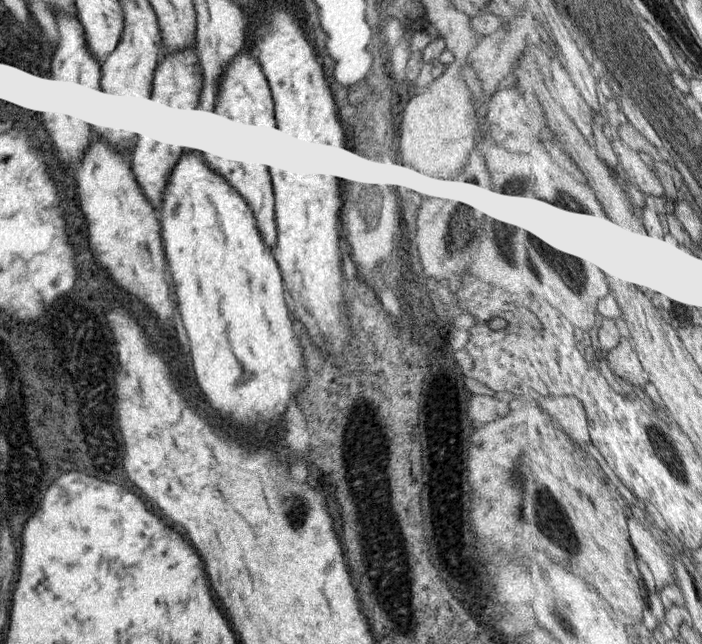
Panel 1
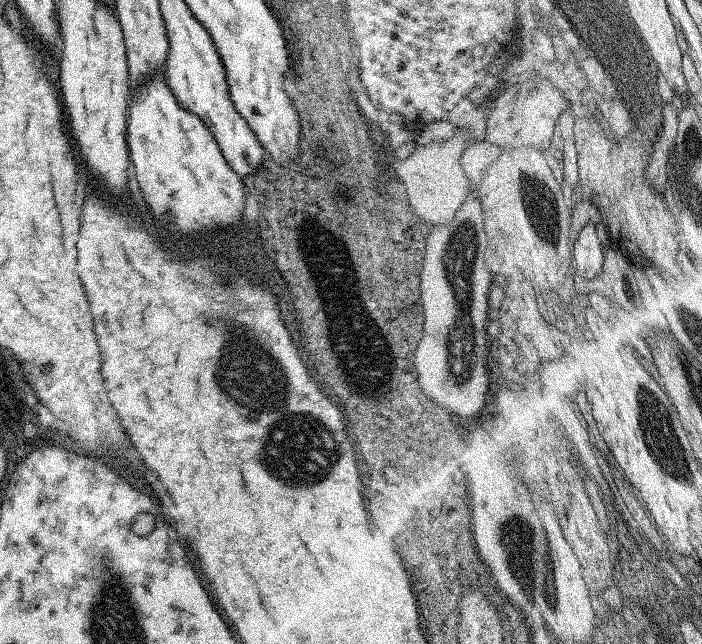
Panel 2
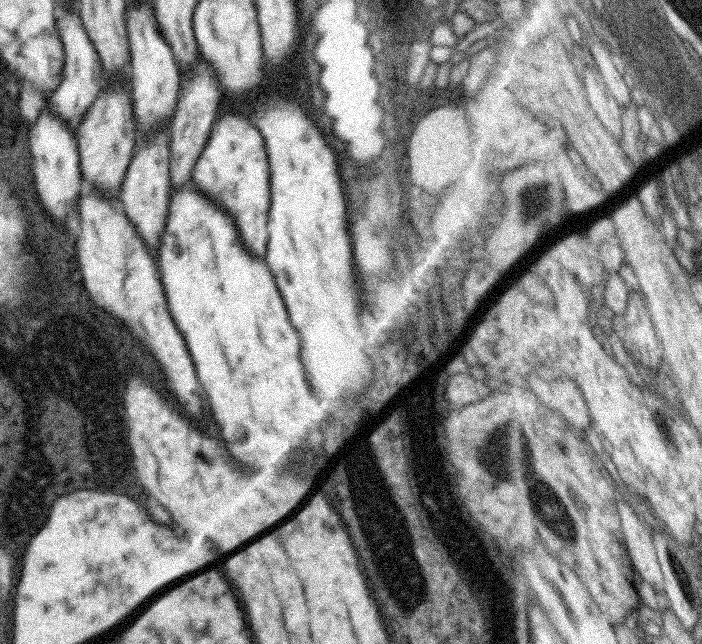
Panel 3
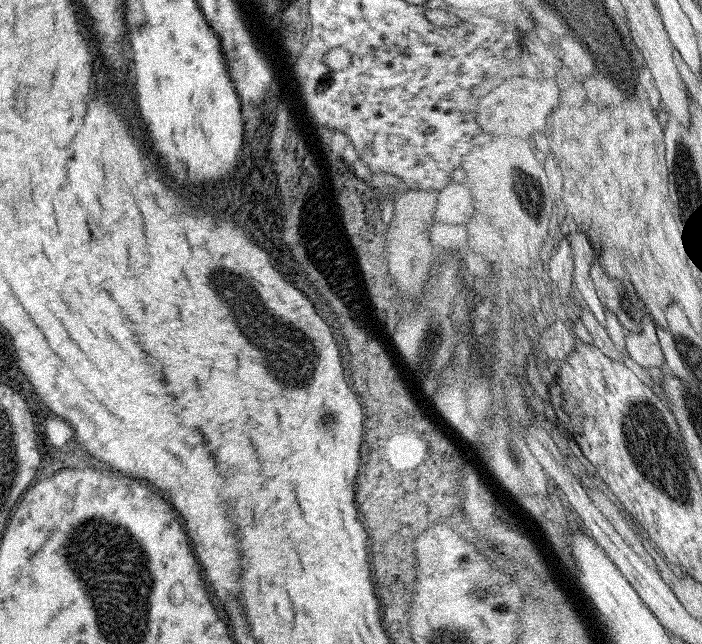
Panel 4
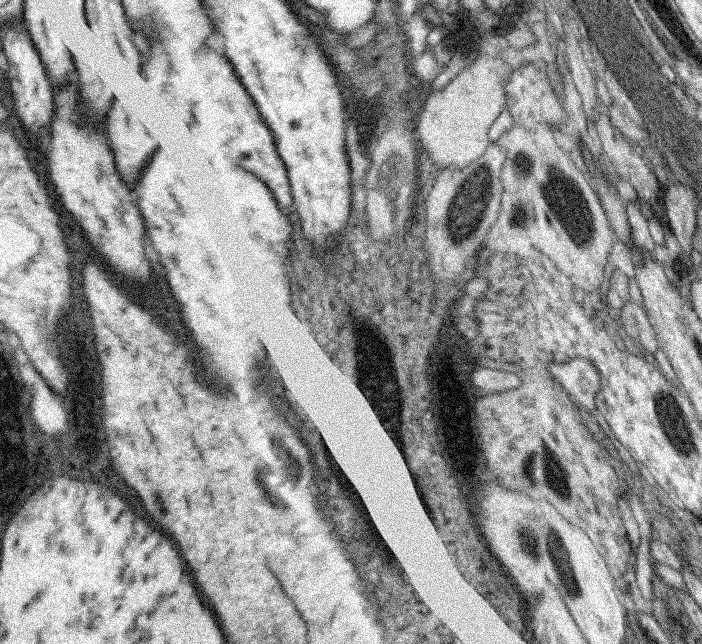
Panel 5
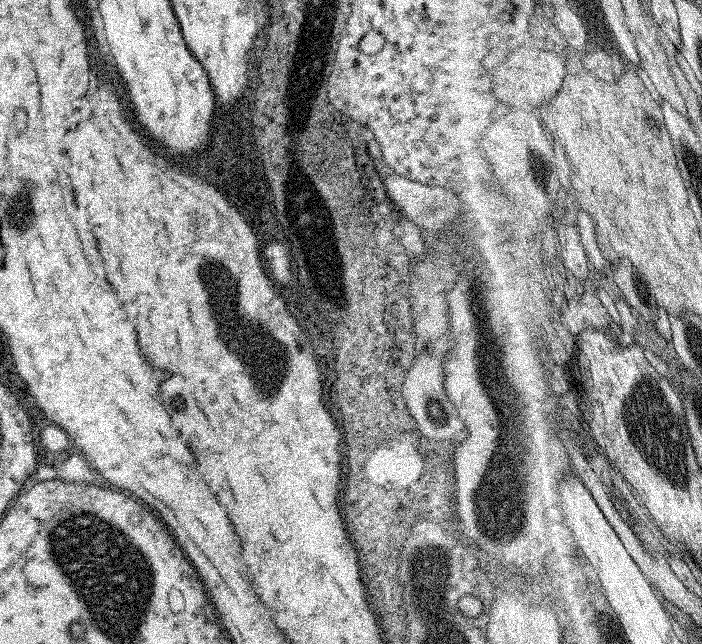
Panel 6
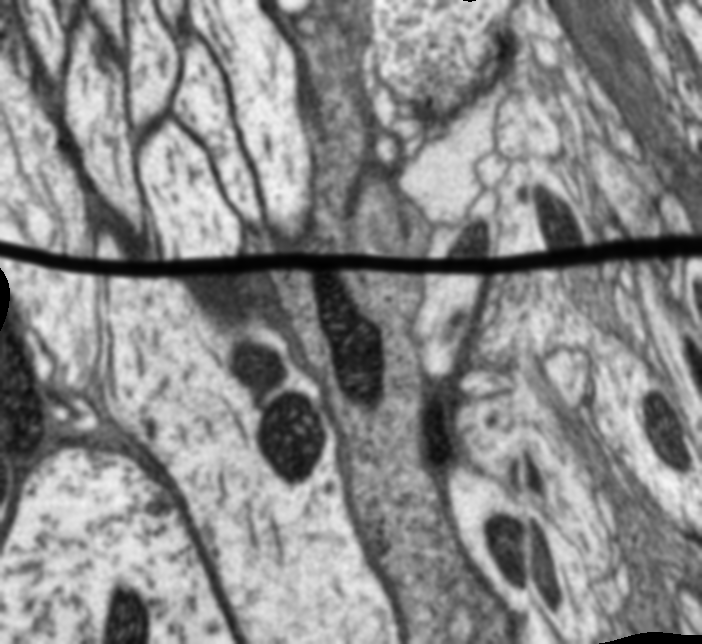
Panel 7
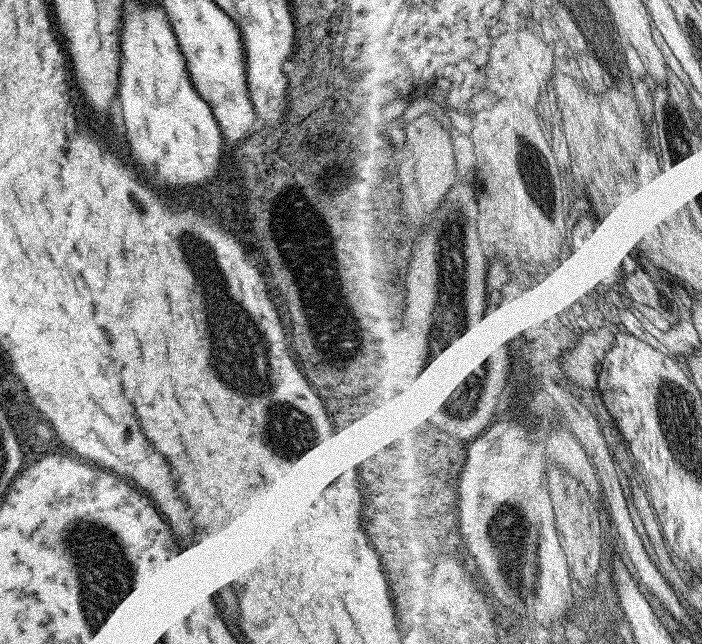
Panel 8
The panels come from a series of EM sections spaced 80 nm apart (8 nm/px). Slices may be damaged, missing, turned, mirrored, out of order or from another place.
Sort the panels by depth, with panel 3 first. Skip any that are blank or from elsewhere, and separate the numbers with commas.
3, 1, 5, 7, 2, 8, 4, 6

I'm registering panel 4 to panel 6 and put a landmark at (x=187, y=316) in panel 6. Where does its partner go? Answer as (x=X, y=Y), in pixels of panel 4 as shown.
(x=207, y=320)

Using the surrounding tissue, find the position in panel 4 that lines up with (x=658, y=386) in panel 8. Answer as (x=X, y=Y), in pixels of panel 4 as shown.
(x=626, y=409)

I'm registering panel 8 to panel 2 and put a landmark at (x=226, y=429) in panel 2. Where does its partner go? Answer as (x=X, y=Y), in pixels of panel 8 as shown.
(x=222, y=415)

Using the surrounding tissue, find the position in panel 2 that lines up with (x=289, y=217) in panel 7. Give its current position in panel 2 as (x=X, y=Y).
(x=302, y=184)

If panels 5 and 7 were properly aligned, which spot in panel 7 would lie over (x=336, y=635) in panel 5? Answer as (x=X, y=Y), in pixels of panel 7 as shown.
(x=341, y=632)

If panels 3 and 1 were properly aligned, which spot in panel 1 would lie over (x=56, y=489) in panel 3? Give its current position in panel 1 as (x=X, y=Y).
(x=52, y=478)

